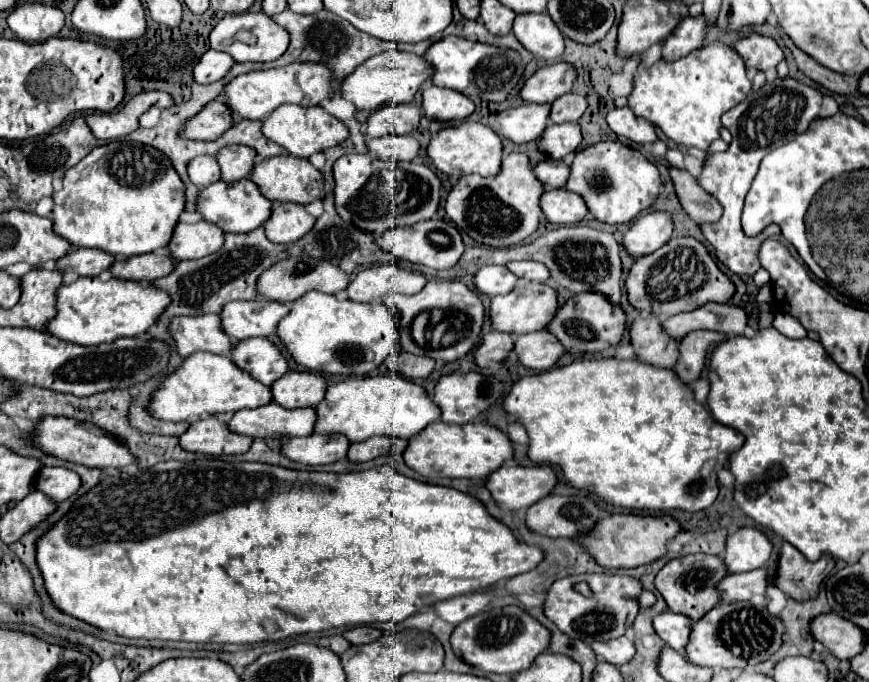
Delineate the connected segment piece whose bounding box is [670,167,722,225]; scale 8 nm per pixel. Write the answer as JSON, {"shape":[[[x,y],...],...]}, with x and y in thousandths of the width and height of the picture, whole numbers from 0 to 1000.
{"shape":[[[771,245],[771,257],[780,283],[780,292],[787,304],[787,309],[801,324],[801,327],[819,327],[829,321],[829,298],[822,289],[815,289],[803,271],[803,265],[792,254]]]}

